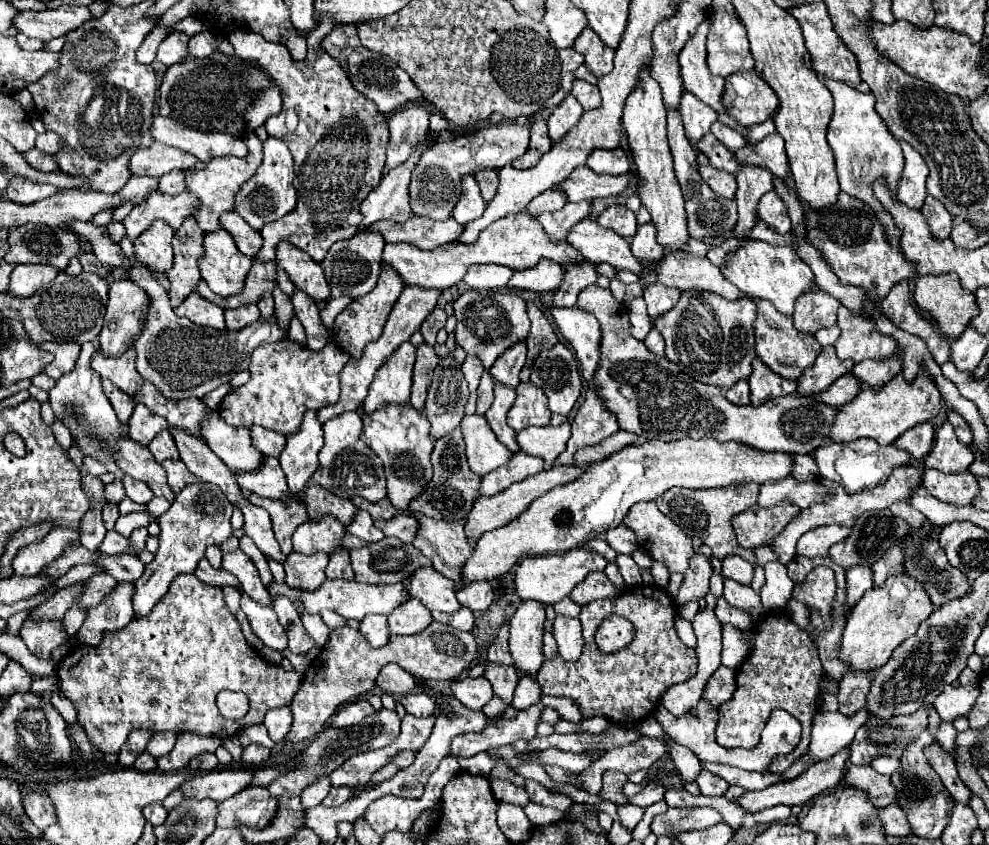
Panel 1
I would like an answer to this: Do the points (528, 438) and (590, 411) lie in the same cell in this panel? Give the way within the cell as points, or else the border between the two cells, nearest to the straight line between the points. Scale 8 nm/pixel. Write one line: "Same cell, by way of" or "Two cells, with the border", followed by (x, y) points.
Two cells, with the border (553, 466), (555, 459), (567, 448), (572, 424)

